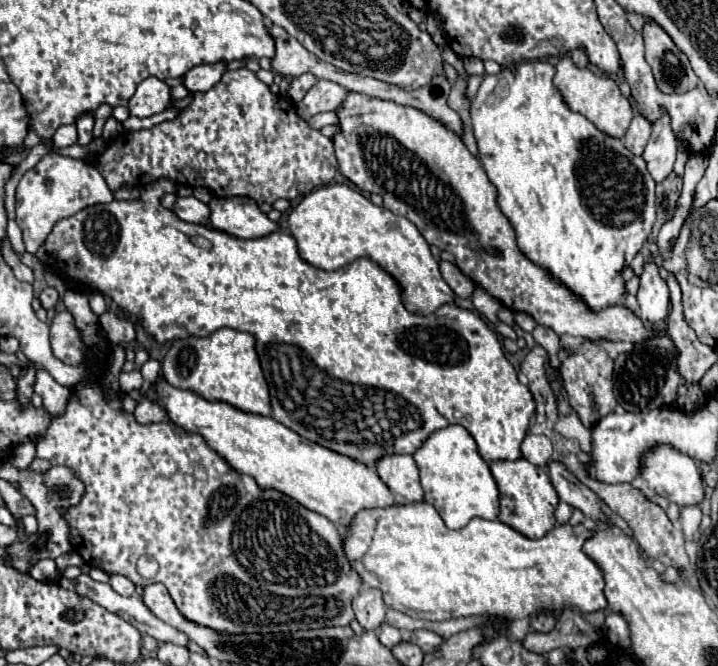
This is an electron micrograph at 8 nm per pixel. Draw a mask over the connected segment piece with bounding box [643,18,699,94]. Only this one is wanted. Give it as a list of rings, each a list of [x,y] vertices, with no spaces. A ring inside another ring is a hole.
[[[647,18],[643,26],[643,40],[645,58],[653,68],[657,86],[663,92],[683,94],[699,84],[699,78],[689,64],[689,58],[675,46],[671,36],[657,22]]]

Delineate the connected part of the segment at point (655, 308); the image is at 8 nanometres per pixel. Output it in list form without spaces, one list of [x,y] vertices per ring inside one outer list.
[[[651,254],[645,260],[645,268],[639,278],[641,286],[637,292],[637,302],[641,308],[641,316],[649,322],[661,322],[669,314],[669,288],[665,280],[661,280]]]

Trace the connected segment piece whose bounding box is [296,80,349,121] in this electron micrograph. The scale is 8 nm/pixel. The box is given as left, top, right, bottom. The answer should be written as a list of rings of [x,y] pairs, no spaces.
[[[319,80],[307,94],[305,98],[296,106],[299,117],[308,121],[312,116],[320,112],[339,110],[343,102],[347,100],[349,92],[329,80]]]

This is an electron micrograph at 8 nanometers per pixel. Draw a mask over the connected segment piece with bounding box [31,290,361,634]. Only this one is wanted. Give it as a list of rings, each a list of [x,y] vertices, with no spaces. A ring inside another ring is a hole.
[[[67,290],[63,296],[63,304],[69,310],[69,314],[75,320],[75,326],[79,330],[81,342],[85,346],[85,366],[89,372],[89,378],[83,382],[77,382],[77,386],[71,388],[71,396],[67,402],[67,410],[63,416],[53,418],[45,438],[37,444],[37,456],[31,462],[33,470],[47,470],[49,466],[55,464],[63,464],[69,466],[71,470],[77,472],[77,476],[85,482],[85,498],[81,500],[81,506],[75,506],[73,510],[69,510],[69,526],[71,526],[71,542],[73,542],[73,550],[85,560],[85,564],[89,566],[97,566],[101,570],[105,570],[107,574],[123,574],[127,576],[131,582],[147,586],[149,582],[161,582],[167,586],[177,610],[189,620],[195,622],[199,626],[207,626],[219,634],[269,634],[269,632],[297,632],[297,630],[313,630],[313,628],[329,628],[329,626],[347,626],[353,620],[353,610],[351,610],[351,600],[353,596],[359,592],[361,588],[361,576],[353,570],[345,550],[343,550],[343,534],[339,532],[339,528],[329,522],[325,516],[307,510],[305,506],[301,506],[299,502],[295,502],[293,498],[277,492],[277,490],[267,490],[267,508],[265,508],[265,498],[263,498],[263,490],[259,488],[259,484],[255,482],[253,476],[249,474],[241,474],[237,472],[233,466],[229,466],[215,450],[209,448],[209,444],[205,442],[205,438],[201,434],[191,434],[187,430],[183,430],[181,426],[173,424],[173,422],[161,422],[161,424],[139,424],[135,420],[133,414],[123,410],[123,398],[115,396],[111,400],[105,398],[107,388],[101,382],[99,370],[103,370],[109,364],[109,342],[103,338],[101,334],[101,324],[99,324],[99,316],[91,310],[87,294],[79,292],[79,290]],[[139,556],[153,556],[159,564],[159,572],[153,580],[145,580],[137,574],[137,558]]]

